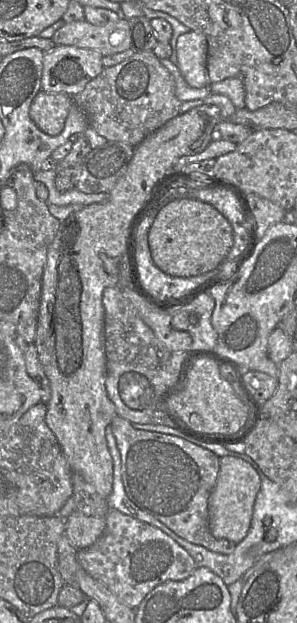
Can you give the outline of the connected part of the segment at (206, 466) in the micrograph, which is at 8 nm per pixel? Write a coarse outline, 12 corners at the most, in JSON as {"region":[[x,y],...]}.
{"region":[[111,428],[130,500],[190,543],[214,537],[220,457],[178,436]]}

